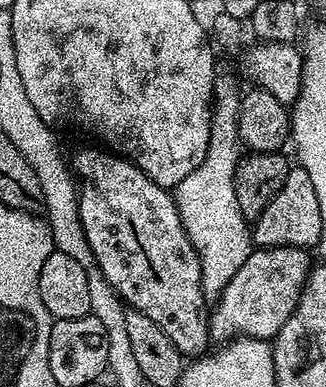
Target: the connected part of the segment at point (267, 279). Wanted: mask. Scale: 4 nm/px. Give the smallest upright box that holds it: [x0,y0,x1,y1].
[210,247,309,343]

